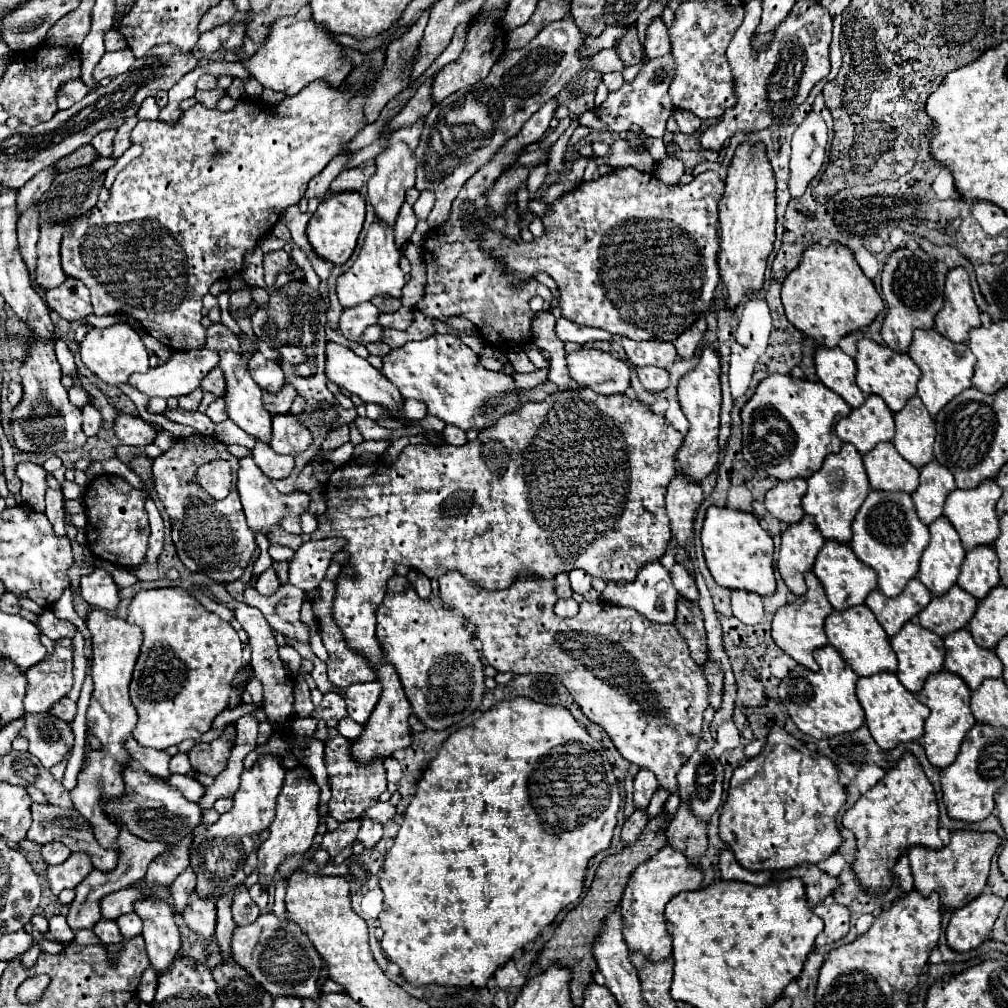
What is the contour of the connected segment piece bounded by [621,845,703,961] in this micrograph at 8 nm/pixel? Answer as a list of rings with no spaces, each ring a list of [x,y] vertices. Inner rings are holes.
[[[663,847],[655,857],[651,857],[645,865],[639,865],[635,873],[631,873],[629,883],[625,887],[621,899],[621,915],[623,915],[623,937],[627,945],[635,951],[645,953],[649,959],[659,961],[671,955],[671,935],[667,933],[665,921],[665,905],[681,891],[697,891],[703,881],[703,873],[697,863],[691,863],[683,853]]]

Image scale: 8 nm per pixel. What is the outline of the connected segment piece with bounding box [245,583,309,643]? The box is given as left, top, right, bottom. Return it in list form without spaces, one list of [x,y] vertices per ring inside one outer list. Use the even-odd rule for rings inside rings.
[[[291,583],[279,587],[279,591],[271,597],[255,595],[255,589],[247,585],[245,589],[245,603],[263,611],[267,623],[281,631],[285,637],[301,639],[309,643],[309,627],[299,621],[299,609],[303,605],[303,591],[295,589]]]

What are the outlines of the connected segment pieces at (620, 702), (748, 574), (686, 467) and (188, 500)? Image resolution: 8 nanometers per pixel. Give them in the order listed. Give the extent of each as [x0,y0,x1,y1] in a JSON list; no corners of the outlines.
[[439,571,709,793],[701,507,775,595],[677,345,721,483],[153,435,257,585]]

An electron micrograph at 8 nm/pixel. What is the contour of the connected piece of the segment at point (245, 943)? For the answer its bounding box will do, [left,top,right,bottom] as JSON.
[233,913,323,1001]

